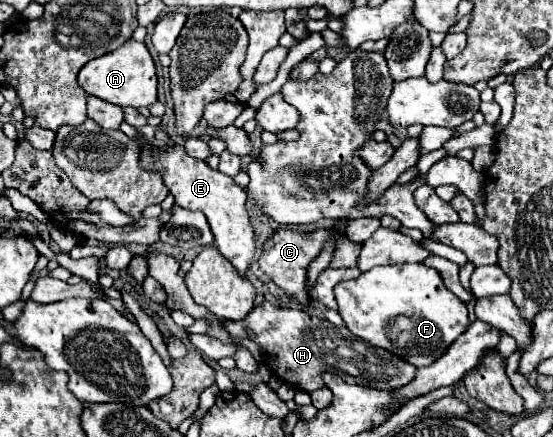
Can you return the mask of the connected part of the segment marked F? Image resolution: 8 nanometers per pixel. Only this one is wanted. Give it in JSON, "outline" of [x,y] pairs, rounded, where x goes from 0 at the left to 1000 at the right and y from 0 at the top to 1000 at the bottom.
{"outline":[[[709,604],[709,609],[684,609],[669,622],[655,622],[644,641],[615,645],[611,659],[604,659],[608,691],[611,691],[611,719],[622,728],[626,751],[669,783],[680,796],[702,801],[738,833],[752,842],[778,838],[785,824],[792,824],[810,792],[843,760],[850,746],[846,732],[846,705],[828,686],[799,645],[799,632],[788,622],[788,613],[778,613],[770,604]]]}

